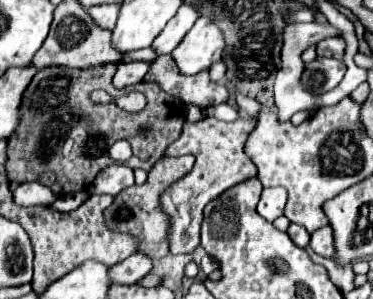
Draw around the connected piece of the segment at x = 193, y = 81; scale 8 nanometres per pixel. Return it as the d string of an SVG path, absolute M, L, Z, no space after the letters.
M159 56L153 60L143 82L153 82L161 86L163 92L179 98L181 102L191 102L201 108L227 100L227 88L223 84L213 84L207 70L195 76L183 76L173 66L169 56Z

